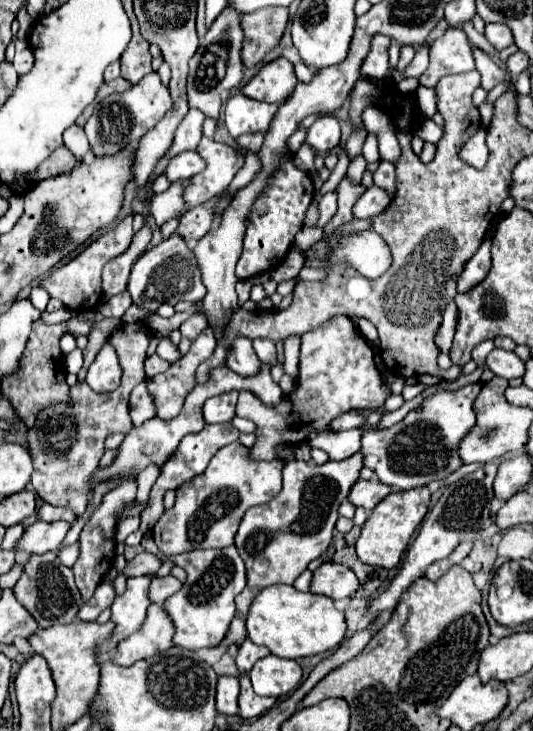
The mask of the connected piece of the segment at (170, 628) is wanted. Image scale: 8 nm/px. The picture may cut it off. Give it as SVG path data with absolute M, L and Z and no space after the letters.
M150 604L146 620L142 626L122 640L114 654L114 664L118 666L130 666L136 660L150 658L162 650L168 650L172 646L174 636L174 622L160 604Z

